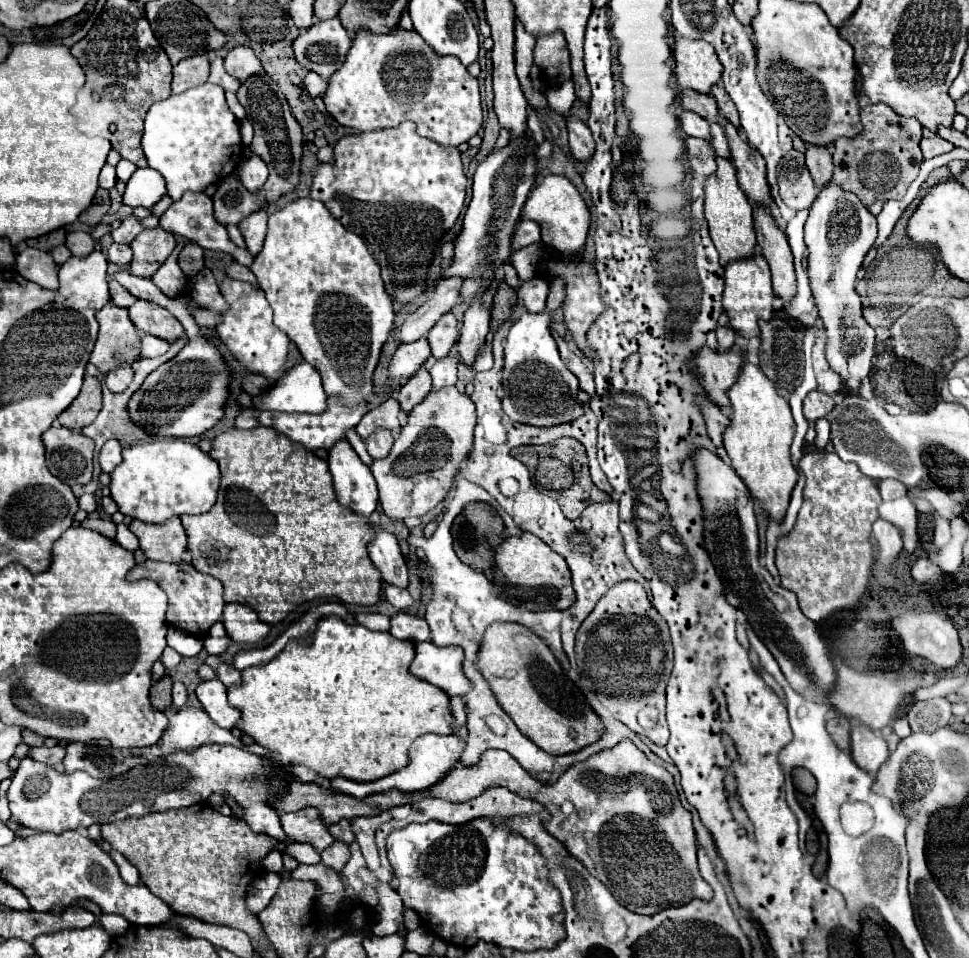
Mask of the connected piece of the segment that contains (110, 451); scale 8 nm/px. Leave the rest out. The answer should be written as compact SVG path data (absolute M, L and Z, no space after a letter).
M108 440L100 452L100 466L104 472L112 472L122 462L122 448L118 440Z

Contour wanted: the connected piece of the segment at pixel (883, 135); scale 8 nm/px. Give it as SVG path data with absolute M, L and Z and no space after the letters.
M870 104L860 108L862 132L848 140L836 140L832 148L834 156L834 178L846 192L854 192L864 206L870 206L876 200L902 200L906 188L918 176L922 164L920 136L922 126L916 118L906 118L890 110L886 104Z

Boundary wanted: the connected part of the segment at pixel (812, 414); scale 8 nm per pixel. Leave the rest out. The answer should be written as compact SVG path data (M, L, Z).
M816 390L816 392L810 392L804 400L804 416L806 420L820 420L820 418L826 418L834 408L834 400L832 396Z

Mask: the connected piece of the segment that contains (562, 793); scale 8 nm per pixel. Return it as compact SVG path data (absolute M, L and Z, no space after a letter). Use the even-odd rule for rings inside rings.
M624 740L612 750L600 752L586 762L572 764L556 784L548 786L530 776L514 756L504 750L488 750L476 766L456 766L442 782L434 784L428 790L420 792L380 792L366 796L362 800L354 800L354 796L346 796L342 792L320 788L318 784L302 784L296 782L292 790L272 800L272 806L278 812L296 812L306 806L314 806L320 810L326 824L336 824L344 818L372 816L382 810L390 810L404 804L414 804L426 796L444 798L450 802L466 802L474 796L480 796L486 788L504 786L510 792L532 798L548 808L552 820L546 822L546 830L556 836L570 854L578 858L578 862L598 878L610 894L630 912L652 916L654 912L662 912L668 906L682 906L694 898L710 900L712 888L704 882L698 872L696 862L696 836L692 828L690 812L680 804L672 774L650 762L644 752L640 752L632 742ZM564 802L574 804L574 832L566 832L566 816L560 806ZM578 826L582 826L582 842L578 842Z

